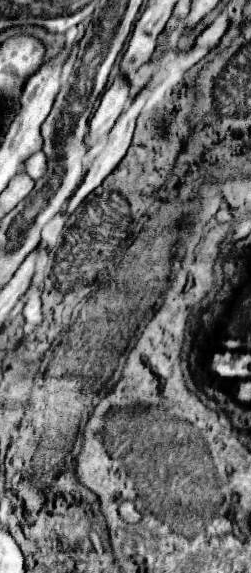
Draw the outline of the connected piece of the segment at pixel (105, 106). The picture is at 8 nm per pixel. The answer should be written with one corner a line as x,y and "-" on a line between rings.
118,76
114,84
102,94
100,106
90,118
90,128
86,132
88,150
94,148
100,142
100,138
104,138
104,134
112,130
114,122
118,120
118,116
126,106
126,100
128,100
128,80
122,80
122,76

